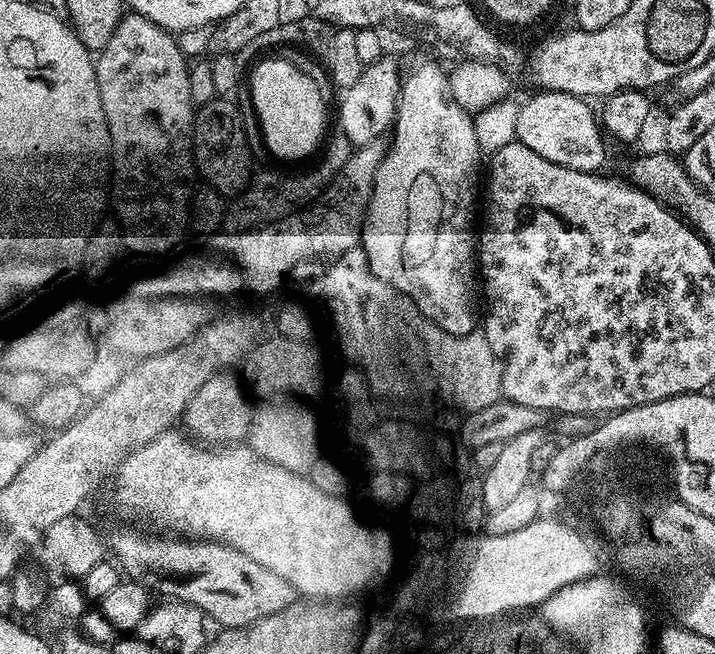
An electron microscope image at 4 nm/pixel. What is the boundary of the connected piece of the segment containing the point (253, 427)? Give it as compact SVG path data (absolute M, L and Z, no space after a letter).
M264 402L252 413L252 421L246 437L247 447L252 452L274 466L282 466L282 470L290 470L306 474L310 466L321 455L320 444L316 439L320 436L320 428L316 425L316 416L304 402Z

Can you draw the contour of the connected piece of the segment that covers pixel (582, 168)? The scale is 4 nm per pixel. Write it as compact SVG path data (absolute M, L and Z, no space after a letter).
M549 90L537 91L537 96L532 96L528 101L520 104L518 116L518 130L516 140L521 144L530 146L534 154L542 154L550 162L558 162L567 168L573 168L579 172L599 173L604 164L604 138L601 121L598 112L591 108L589 101L583 96L575 96L569 92L552 92Z

